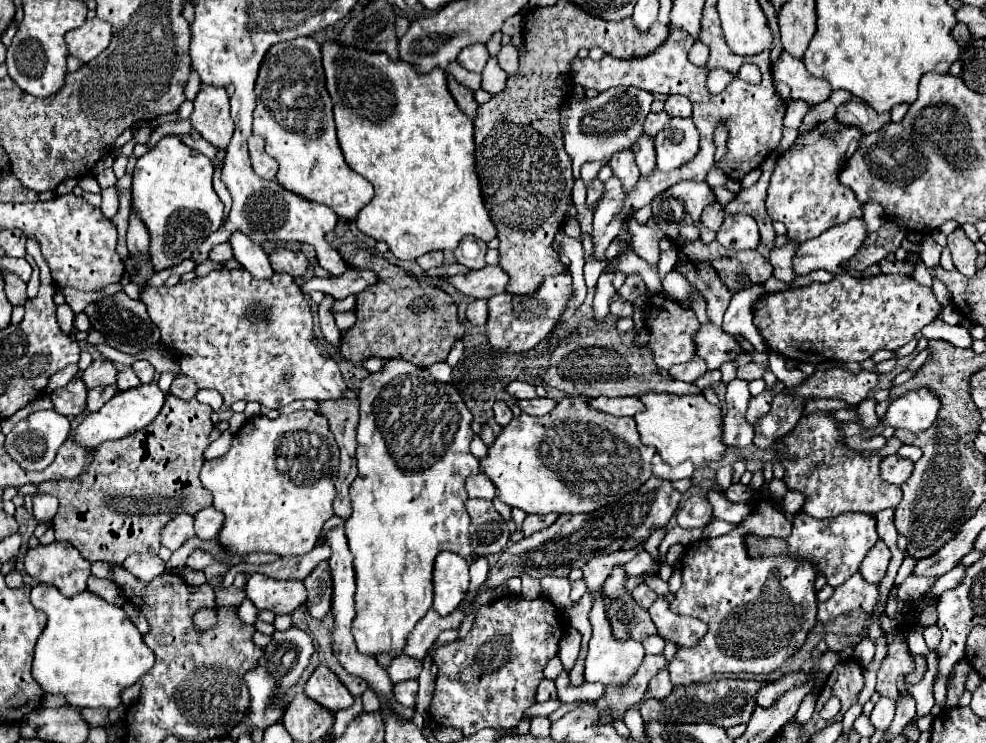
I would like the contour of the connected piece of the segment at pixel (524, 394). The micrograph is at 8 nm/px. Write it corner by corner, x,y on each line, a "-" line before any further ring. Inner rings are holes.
512,380
504,390
506,390
510,396
514,396
514,398
534,398
534,396
536,396
534,384
522,382
522,380

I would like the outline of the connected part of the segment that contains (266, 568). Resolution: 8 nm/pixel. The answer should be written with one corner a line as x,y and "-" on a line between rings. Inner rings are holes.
318,544
312,552
304,556
288,556
288,558
278,558
272,564
253,565
240,563
232,567
223,577
222,586
230,587
233,584
235,575
238,573
253,574
262,572
266,576
278,578
278,580
304,580
320,562
330,558
330,548

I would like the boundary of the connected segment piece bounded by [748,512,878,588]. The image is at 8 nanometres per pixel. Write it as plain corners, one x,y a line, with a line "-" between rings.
798,512
794,516
792,536
788,540
778,540
778,538
762,540
756,536
748,536
748,550
750,550
750,556
790,554
790,556
800,556
804,560
810,560
818,568
818,572
826,576
828,584
836,588
844,584
854,572
858,572
864,556
876,542
878,542
878,534
876,534
874,516
852,512
852,514
840,514
832,520
818,520
804,512

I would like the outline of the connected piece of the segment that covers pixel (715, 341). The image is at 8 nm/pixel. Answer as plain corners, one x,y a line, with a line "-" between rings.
700,324
696,330
696,354
706,360
708,370
718,370
724,362
734,360
736,354
740,354
740,346
736,344
734,336
726,334
716,324

